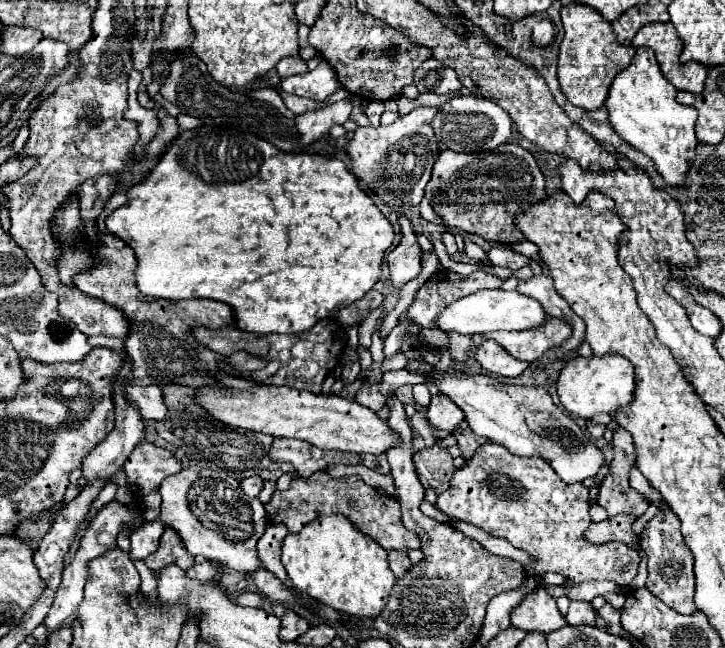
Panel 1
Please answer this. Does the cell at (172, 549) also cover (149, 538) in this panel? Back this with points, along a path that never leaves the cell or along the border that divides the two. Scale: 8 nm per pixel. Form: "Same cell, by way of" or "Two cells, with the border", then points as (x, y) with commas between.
Two cells, with the border (145, 561), (147, 556), (157, 551), (161, 536), (166, 527)

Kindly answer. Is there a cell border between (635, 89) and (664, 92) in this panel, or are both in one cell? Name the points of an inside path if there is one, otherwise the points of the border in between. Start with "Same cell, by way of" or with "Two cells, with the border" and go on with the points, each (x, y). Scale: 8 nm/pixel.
Same cell, by way of (650, 91)

